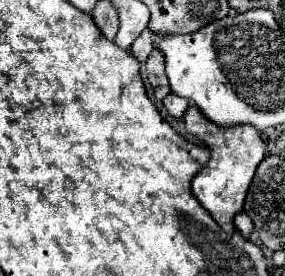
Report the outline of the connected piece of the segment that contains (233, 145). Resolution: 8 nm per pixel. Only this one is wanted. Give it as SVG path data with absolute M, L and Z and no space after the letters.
M189 107L185 111L183 123L185 123L187 133L199 137L203 145L211 151L211 157L205 163L205 167L193 177L191 191L197 197L197 201L209 211L209 215L217 221L217 225L225 233L233 233L235 231L233 217L243 211L247 189L251 185L251 179L259 163L265 159L267 145L261 139L261 133L249 125L237 125L229 131L227 129L221 131L221 127L215 127L211 121L201 117L201 111L197 111L197 107Z

